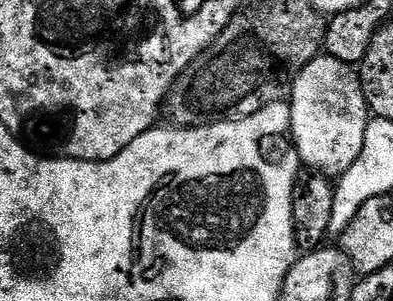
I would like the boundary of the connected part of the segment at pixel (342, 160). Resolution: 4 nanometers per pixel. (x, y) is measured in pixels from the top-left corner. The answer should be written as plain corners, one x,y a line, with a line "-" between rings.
322,53
312,59
308,65
294,76
292,86
288,91
290,104
290,135
298,158
306,163
311,172
327,177
340,177
360,157
360,149
364,149
364,133
372,118
371,111
366,105
364,93
361,89
359,72
349,63
336,61
331,55

